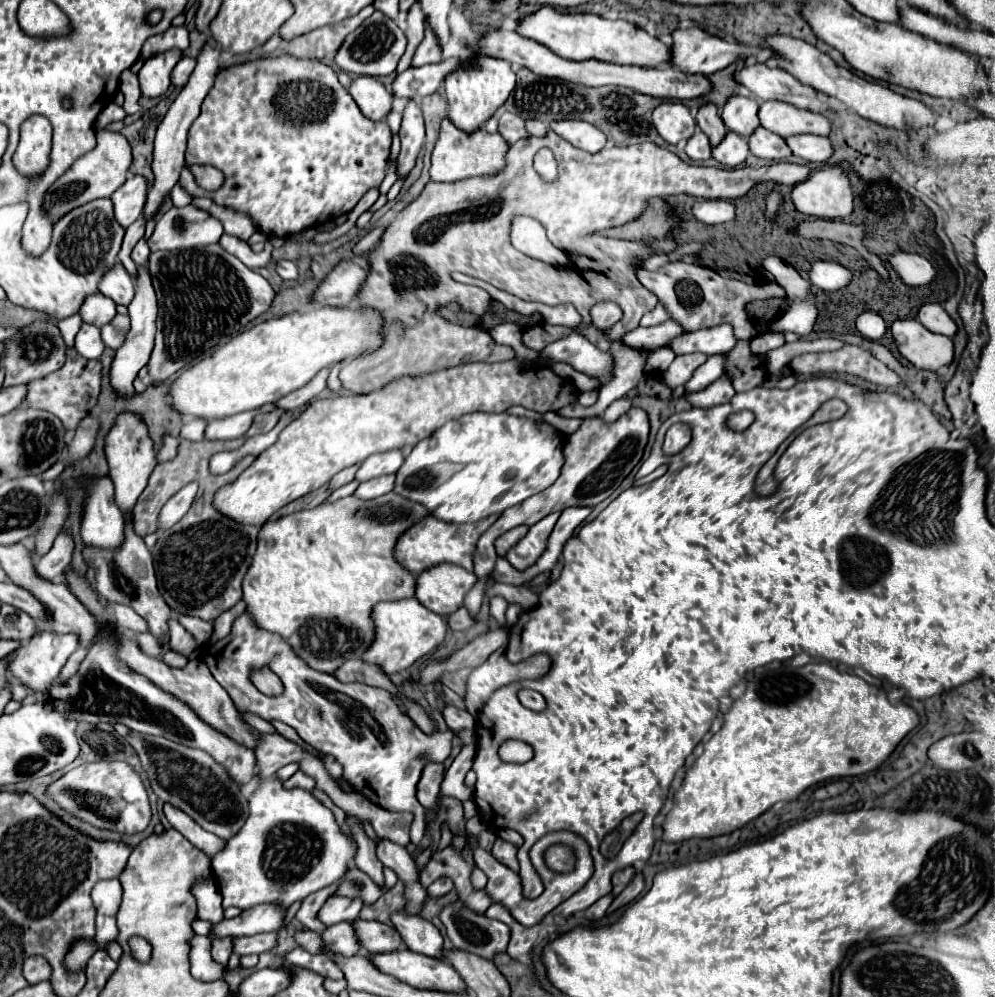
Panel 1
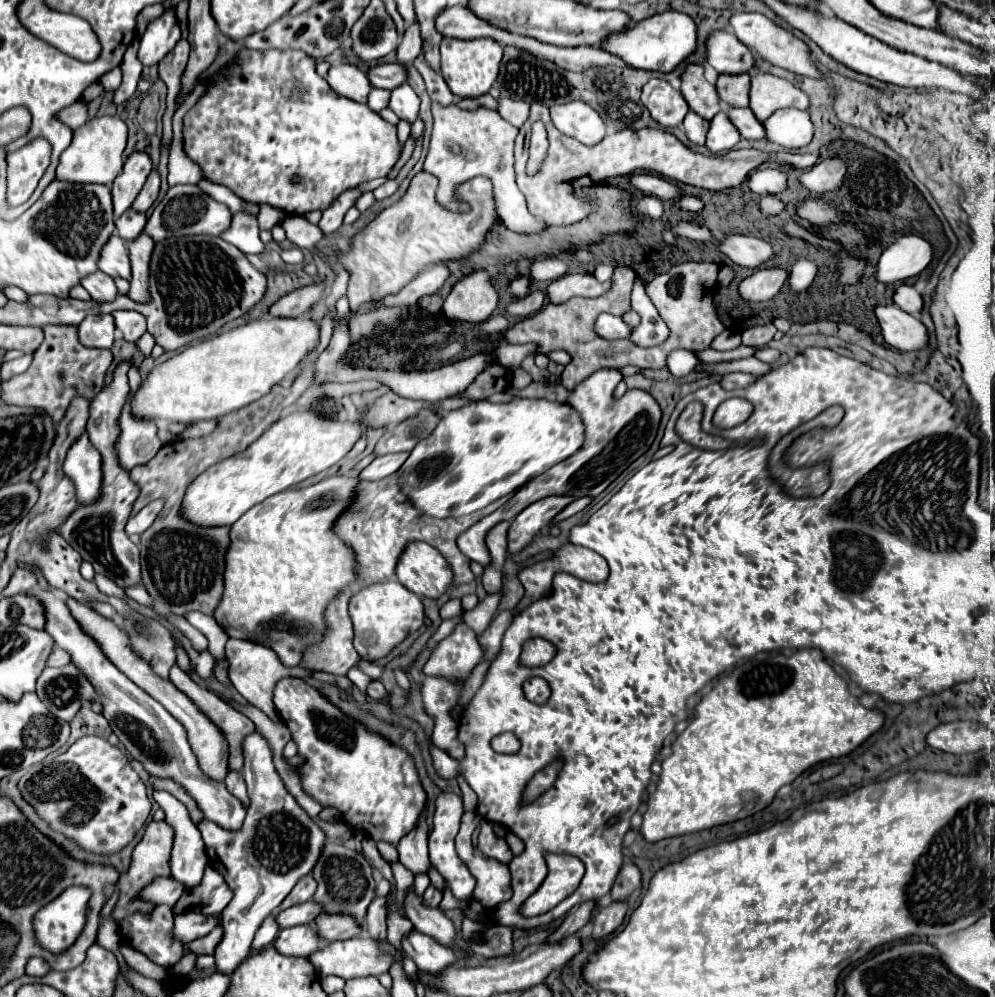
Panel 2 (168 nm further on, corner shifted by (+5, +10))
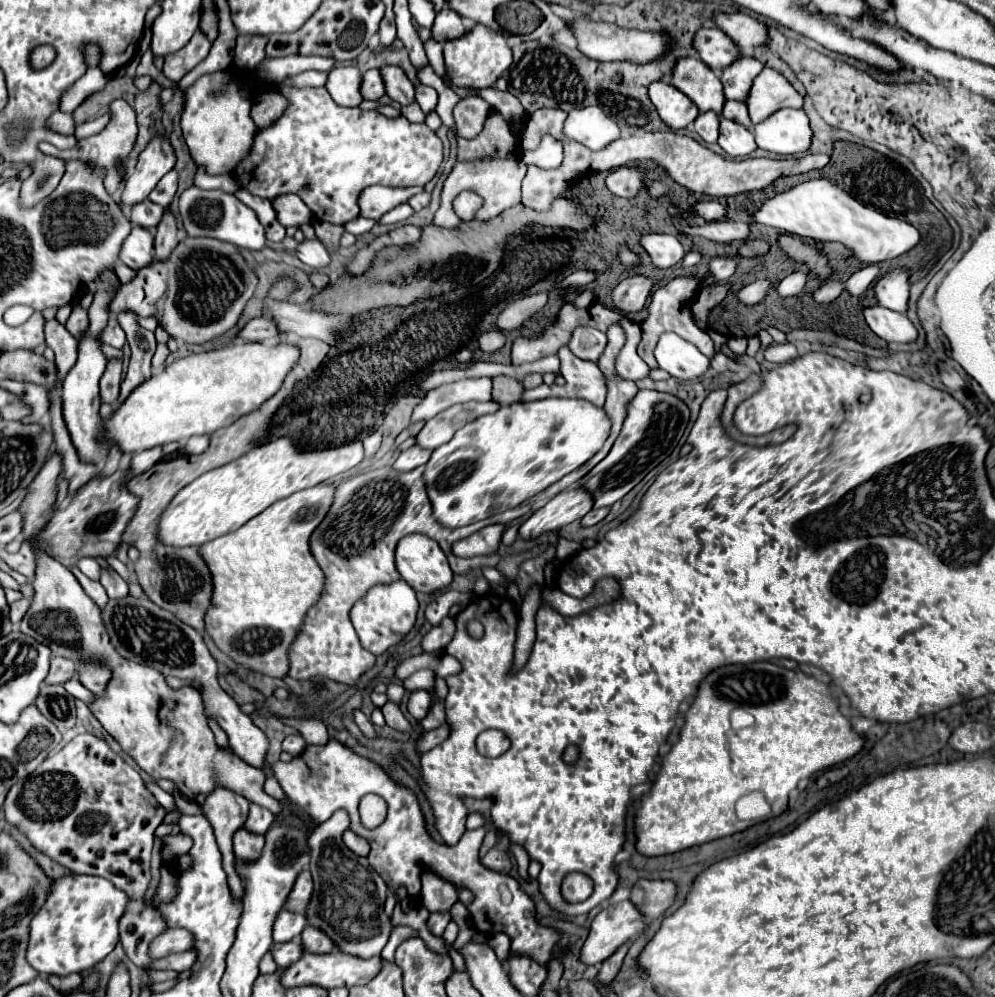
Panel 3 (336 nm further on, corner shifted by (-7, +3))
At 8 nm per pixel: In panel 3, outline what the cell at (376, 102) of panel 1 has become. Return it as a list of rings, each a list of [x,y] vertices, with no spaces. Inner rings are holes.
[[[334,67],[328,73],[326,89],[338,105],[358,107],[362,103],[362,97],[358,95],[358,83],[362,83],[362,73],[356,67]]]

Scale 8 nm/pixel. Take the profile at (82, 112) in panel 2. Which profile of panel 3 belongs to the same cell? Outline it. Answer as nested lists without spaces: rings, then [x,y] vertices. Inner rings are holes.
[[[54,111],[48,121],[46,127],[60,133],[60,135],[72,135],[74,133],[74,119],[70,113],[62,113],[62,111]]]

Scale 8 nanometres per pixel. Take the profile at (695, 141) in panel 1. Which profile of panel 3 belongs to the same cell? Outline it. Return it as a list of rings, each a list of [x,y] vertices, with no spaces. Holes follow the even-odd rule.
[[[706,111],[706,113],[700,113],[694,121],[694,131],[706,141],[706,143],[716,143],[718,139],[718,123],[720,123],[720,117],[714,113],[714,111]]]

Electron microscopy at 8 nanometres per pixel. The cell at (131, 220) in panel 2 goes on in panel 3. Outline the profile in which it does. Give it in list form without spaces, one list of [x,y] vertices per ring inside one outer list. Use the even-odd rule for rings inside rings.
[[[144,199],[144,201],[140,201],[138,205],[132,205],[132,207],[134,207],[132,209],[134,223],[148,227],[148,229],[154,229],[158,225],[158,219],[162,219],[162,213],[164,213],[164,207],[150,203],[150,199]]]

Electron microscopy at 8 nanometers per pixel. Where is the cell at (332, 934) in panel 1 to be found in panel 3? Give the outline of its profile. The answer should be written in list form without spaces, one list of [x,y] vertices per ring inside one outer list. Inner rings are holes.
[[[288,941],[288,943],[274,943],[272,949],[272,959],[276,961],[276,965],[282,969],[282,967],[288,967],[290,963],[298,961],[300,955],[302,955],[302,945],[298,941]]]

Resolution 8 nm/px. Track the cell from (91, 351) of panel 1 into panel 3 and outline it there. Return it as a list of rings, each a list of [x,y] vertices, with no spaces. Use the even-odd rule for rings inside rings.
[[[110,317],[104,333],[102,333],[102,341],[110,347],[116,347],[116,349],[122,349],[124,343],[126,343],[126,337],[124,337],[124,331],[122,327],[118,325],[118,321],[114,317]]]

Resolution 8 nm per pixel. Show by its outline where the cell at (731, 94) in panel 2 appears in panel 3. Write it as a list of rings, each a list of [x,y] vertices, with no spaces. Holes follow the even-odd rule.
[[[740,51],[740,57],[722,71],[720,81],[724,87],[724,97],[746,101],[746,95],[750,91],[750,83],[756,79],[756,75],[762,71],[762,67],[764,65],[758,59]]]

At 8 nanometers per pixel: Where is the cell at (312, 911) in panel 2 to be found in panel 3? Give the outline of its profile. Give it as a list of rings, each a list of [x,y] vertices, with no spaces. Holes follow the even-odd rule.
[[[280,911],[274,921],[274,941],[276,943],[286,943],[290,939],[296,939],[302,929],[306,927],[306,915],[296,915],[290,911]]]

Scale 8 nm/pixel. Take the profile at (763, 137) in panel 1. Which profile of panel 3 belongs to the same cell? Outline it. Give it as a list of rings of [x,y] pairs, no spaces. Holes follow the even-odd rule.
[[[728,101],[724,103],[722,107],[722,117],[726,119],[734,119],[738,123],[742,123],[744,127],[752,127],[750,119],[748,119],[748,111],[746,111],[746,105],[742,101]]]

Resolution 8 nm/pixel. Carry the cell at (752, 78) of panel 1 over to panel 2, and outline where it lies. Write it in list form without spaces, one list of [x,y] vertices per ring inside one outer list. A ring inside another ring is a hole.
[[[714,32],[708,40],[708,60],[720,74],[744,74],[756,66],[754,54],[732,32]]]

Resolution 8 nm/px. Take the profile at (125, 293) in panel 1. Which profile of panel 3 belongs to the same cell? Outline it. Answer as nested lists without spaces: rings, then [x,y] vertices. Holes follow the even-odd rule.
[[[132,227],[130,235],[122,243],[120,249],[120,261],[138,271],[140,267],[146,267],[154,259],[154,233],[144,227]]]

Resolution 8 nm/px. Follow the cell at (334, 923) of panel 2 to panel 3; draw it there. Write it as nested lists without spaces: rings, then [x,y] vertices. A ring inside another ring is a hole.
[[[306,927],[302,931],[300,943],[302,943],[304,951],[308,951],[308,953],[330,953],[334,949],[334,943],[328,939],[328,935],[324,935],[322,931],[318,931],[314,927]]]

